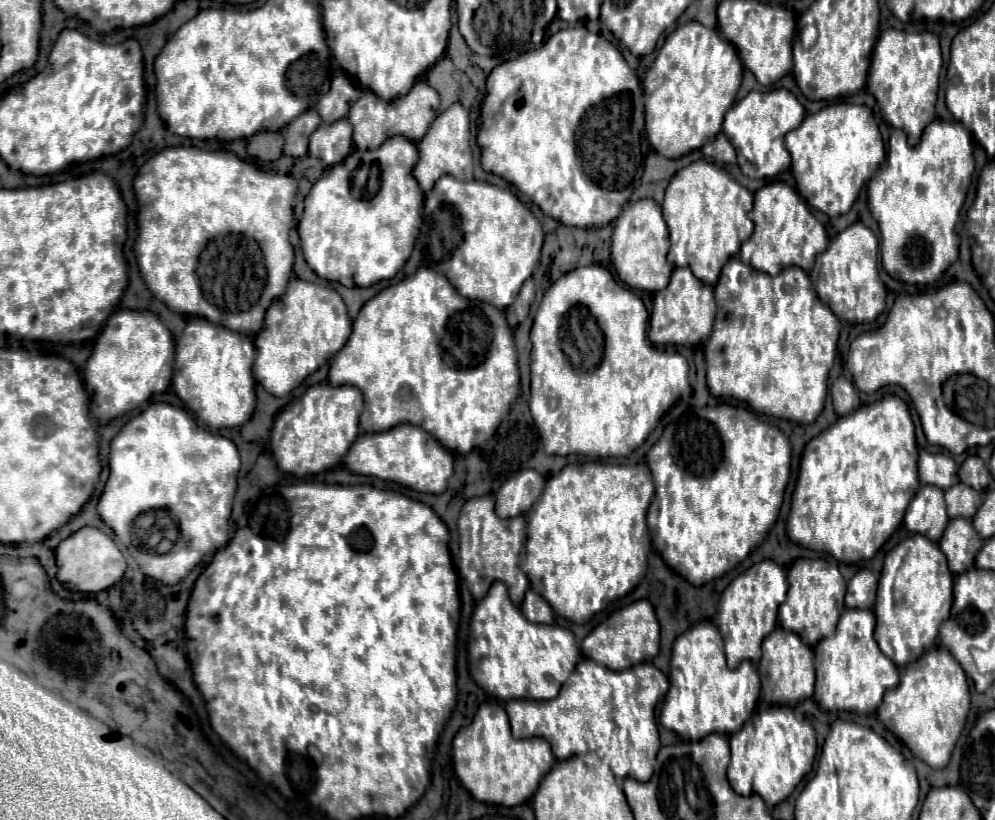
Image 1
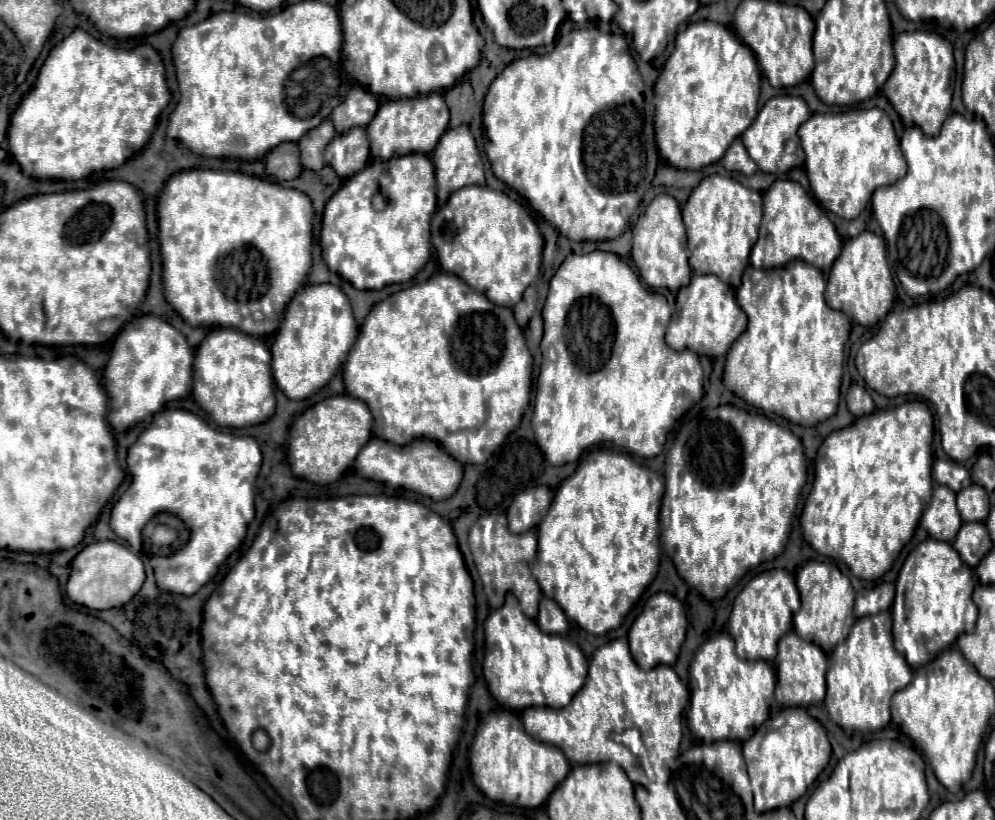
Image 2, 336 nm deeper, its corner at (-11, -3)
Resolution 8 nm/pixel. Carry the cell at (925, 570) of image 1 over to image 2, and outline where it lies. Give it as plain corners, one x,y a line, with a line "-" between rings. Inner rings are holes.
930,538
908,555
895,582
891,613
895,649
906,656
912,668
934,660
960,634
974,630
978,609
972,600
972,588
972,568
960,560
950,544

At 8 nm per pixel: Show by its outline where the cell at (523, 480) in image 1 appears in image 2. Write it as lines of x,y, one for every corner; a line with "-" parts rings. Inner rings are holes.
534,486
520,492
508,508
510,532
526,532
536,528
552,504
552,490
548,486

